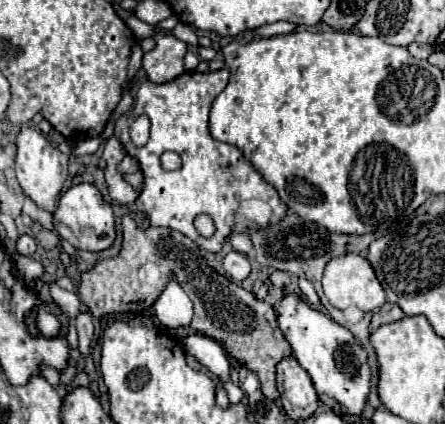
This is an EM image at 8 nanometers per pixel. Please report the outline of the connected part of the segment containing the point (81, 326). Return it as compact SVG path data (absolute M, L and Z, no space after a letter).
M81 311L81 313L77 315L75 325L77 325L77 335L79 335L79 351L85 355L85 353L89 353L89 349L91 349L89 343L91 343L91 339L93 339L91 315L89 315L87 311Z

